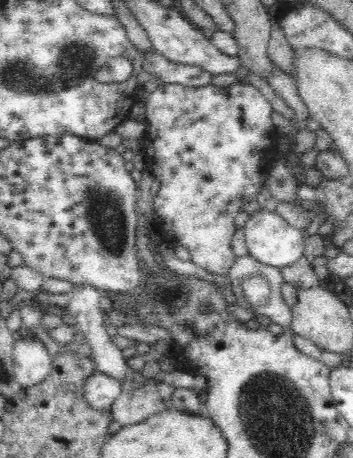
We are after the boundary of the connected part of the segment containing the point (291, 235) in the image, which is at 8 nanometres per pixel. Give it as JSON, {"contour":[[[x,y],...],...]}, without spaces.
{"contour":[[[261,209],[254,214],[249,214],[249,220],[245,222],[244,235],[246,238],[249,255],[255,260],[277,269],[290,266],[304,256],[304,238],[301,231],[291,226],[280,214]]]}

